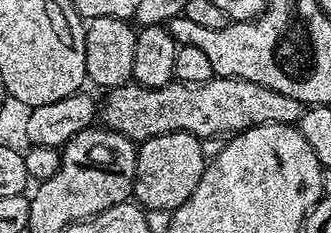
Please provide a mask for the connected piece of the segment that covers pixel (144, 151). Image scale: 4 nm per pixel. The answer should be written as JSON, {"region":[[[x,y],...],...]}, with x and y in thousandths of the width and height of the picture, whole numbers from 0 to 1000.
{"region":[[[517,562],[432,601],[411,657],[411,755],[399,798],[399,837],[426,893],[450,910],[535,906],[598,811],[610,742],[622,712],[607,601],[559,562]]]}

